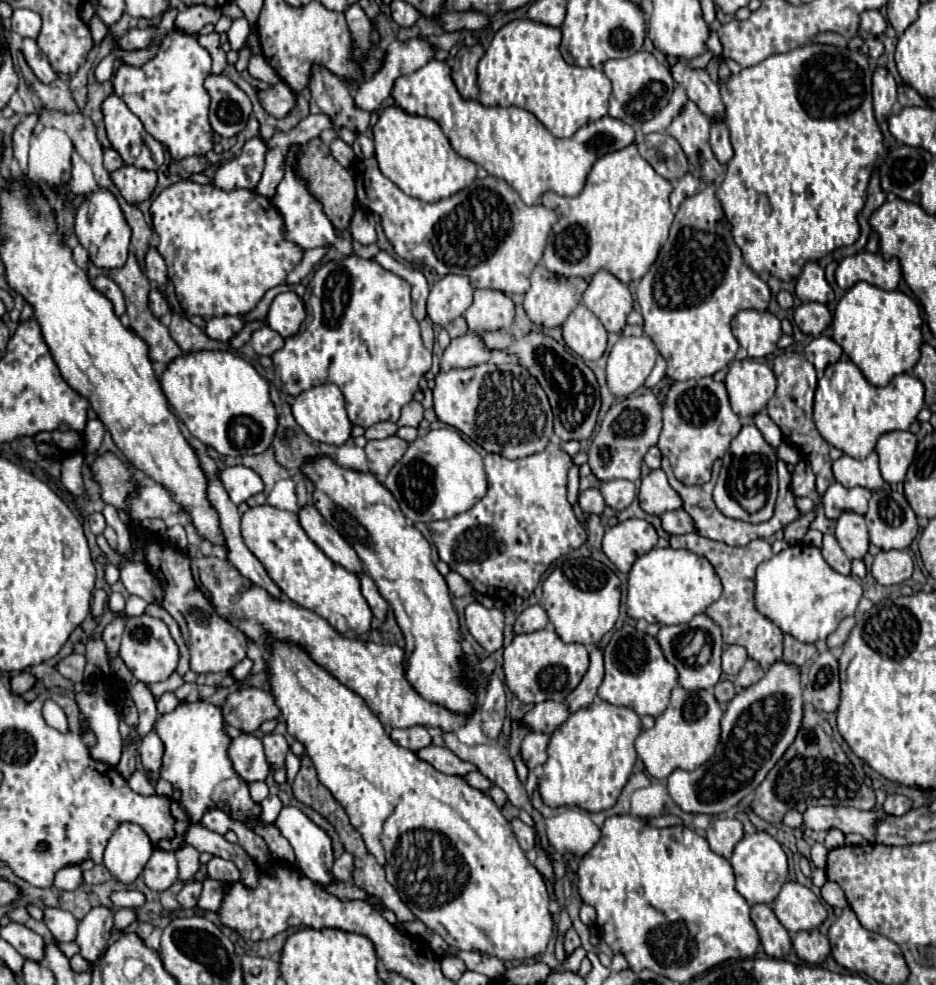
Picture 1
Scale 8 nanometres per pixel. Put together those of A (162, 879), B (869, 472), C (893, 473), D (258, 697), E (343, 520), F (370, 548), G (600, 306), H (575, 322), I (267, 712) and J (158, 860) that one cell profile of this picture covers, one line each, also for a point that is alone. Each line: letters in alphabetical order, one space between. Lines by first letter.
A J
B
C
D I
E F
G
H

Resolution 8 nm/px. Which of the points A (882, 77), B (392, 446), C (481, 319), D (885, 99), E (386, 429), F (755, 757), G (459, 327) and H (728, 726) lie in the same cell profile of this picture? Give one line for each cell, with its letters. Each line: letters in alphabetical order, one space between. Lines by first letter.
A D
B
C
E
F H
G

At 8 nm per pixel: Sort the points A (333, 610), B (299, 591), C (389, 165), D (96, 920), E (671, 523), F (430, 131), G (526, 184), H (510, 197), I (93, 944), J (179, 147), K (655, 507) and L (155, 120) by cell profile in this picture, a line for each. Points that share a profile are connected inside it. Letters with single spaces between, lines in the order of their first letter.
A B
C F
D I
E
G
H
J L
K

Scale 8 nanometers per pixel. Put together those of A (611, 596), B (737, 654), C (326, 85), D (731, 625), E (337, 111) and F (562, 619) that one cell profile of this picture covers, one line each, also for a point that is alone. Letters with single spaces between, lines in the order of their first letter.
A F
B
C E
D

